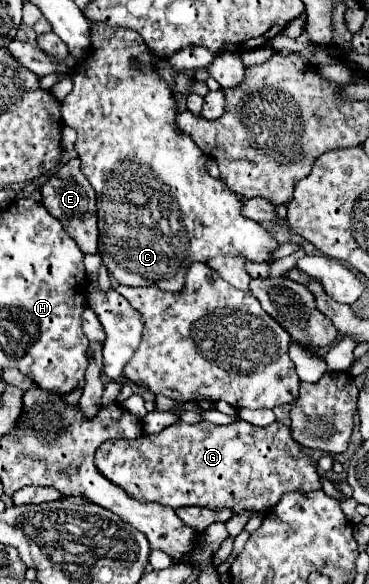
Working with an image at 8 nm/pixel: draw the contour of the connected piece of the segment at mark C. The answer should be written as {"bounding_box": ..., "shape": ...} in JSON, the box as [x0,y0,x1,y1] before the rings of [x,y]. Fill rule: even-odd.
{"bounding_box":[62,23,278,293],"shape":[[[92,23],[90,27],[90,55],[84,63],[76,65],[76,71],[72,75],[74,81],[74,89],[72,93],[62,101],[62,119],[64,125],[72,127],[78,133],[78,139],[74,143],[74,149],[82,161],[82,173],[84,177],[90,181],[90,185],[96,191],[96,199],[98,199],[98,229],[100,229],[100,257],[110,273],[110,277],[114,281],[118,281],[120,285],[130,285],[130,287],[148,287],[148,285],[156,285],[162,291],[172,291],[172,293],[180,293],[184,289],[186,283],[186,271],[194,261],[208,261],[216,255],[246,255],[252,261],[270,261],[270,253],[278,247],[278,243],[274,241],[274,237],[262,229],[256,221],[246,219],[240,215],[240,199],[236,193],[232,193],[228,189],[228,185],[220,179],[210,177],[210,173],[206,171],[204,163],[206,163],[206,155],[200,151],[200,147],[196,147],[196,143],[178,131],[176,127],[176,103],[172,99],[172,91],[170,87],[160,79],[160,75],[156,73],[156,69],[150,63],[150,51],[144,43],[144,39],[140,35],[136,35],[136,31],[130,29],[114,29],[110,25],[104,23]],[[132,57],[136,57],[140,61],[140,69],[132,67]]]}

